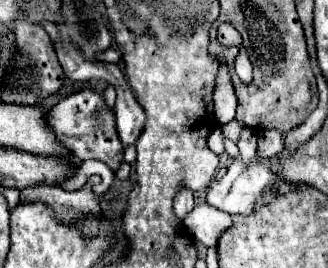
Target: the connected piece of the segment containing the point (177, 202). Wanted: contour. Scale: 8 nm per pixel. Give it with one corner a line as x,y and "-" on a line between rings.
180,189
176,193
176,199
174,199
174,213
180,221
186,219
186,215
192,211
195,207
194,193
190,189

